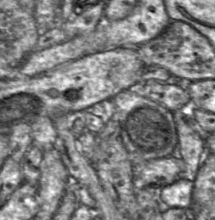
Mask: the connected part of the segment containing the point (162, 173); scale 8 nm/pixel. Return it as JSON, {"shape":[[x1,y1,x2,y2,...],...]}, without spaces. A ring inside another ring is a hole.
{"shape":[[179,156,151,159,133,165,133,182,136,189,170,185,181,178,185,162]]}

